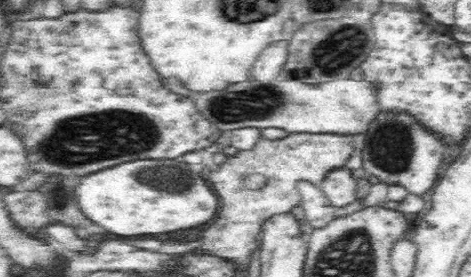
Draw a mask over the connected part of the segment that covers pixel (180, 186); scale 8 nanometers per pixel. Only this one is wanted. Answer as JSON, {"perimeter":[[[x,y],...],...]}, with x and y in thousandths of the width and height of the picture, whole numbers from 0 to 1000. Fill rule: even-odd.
{"perimeter":[[[382,570],[372,574],[299,574],[261,578],[257,592],[242,592],[231,606],[214,606],[206,621],[172,635],[163,671],[149,686],[159,697],[161,736],[176,765],[176,780],[202,816],[219,816],[223,830],[257,852],[299,852],[299,845],[338,845],[363,838],[380,823],[418,816],[448,794],[461,758],[456,700],[439,675],[433,635],[406,628]]]}

